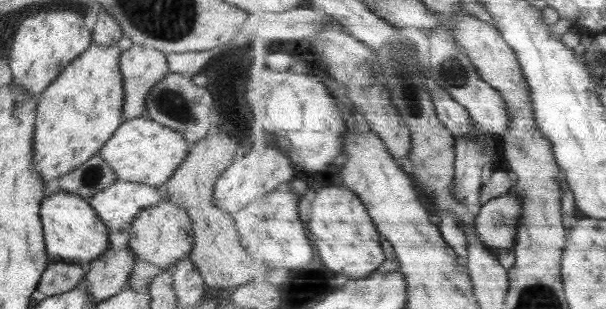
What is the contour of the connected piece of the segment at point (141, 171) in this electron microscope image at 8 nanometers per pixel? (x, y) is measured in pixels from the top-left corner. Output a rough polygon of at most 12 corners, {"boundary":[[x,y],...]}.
{"boundary":[[144,116],[98,155],[120,180],[163,189],[189,147]]}

